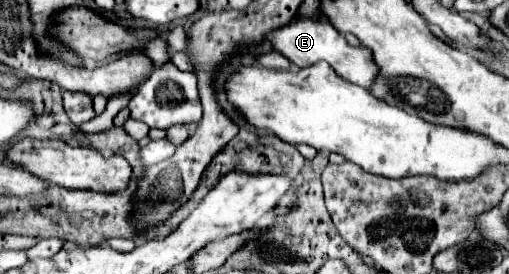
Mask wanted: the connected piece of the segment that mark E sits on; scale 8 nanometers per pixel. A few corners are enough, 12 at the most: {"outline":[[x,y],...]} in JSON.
{"outline":[[294,19],[272,31],[274,49],[298,67],[330,63],[372,89],[378,65],[330,21]]}

